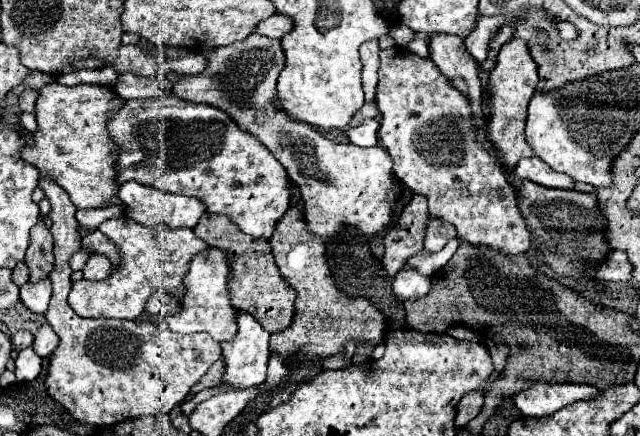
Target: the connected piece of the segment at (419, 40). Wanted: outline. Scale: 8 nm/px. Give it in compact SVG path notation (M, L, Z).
M416 33L416 39L408 45L408 49L420 57L430 57L430 51L428 51L428 43L426 43L426 37L428 35L418 35Z

